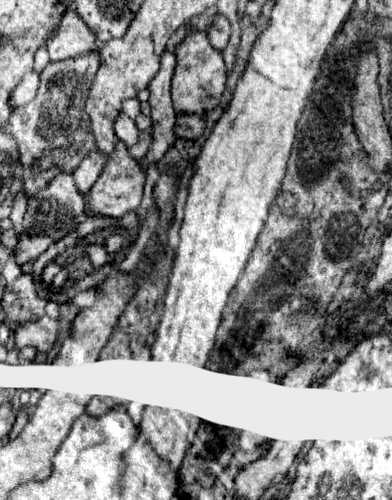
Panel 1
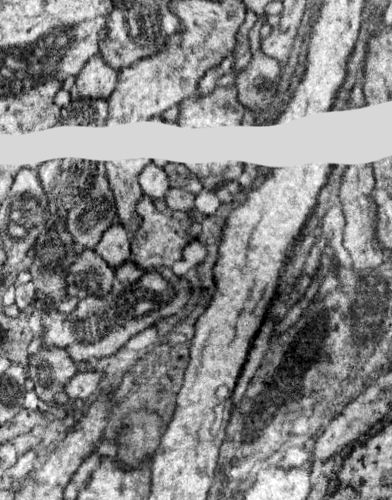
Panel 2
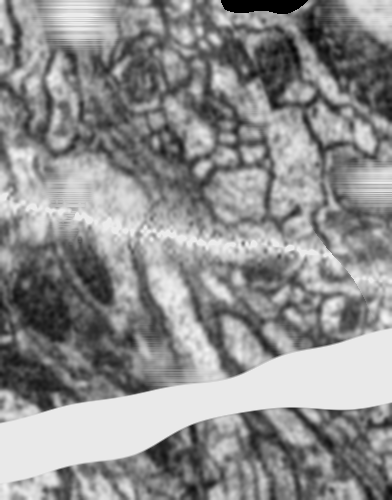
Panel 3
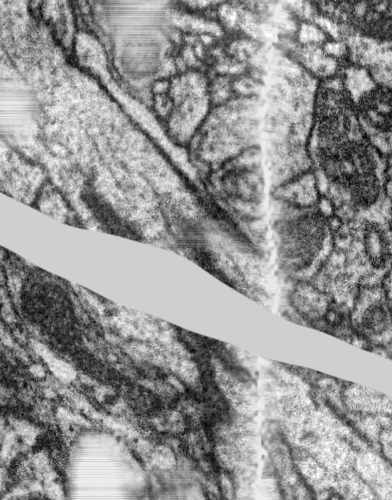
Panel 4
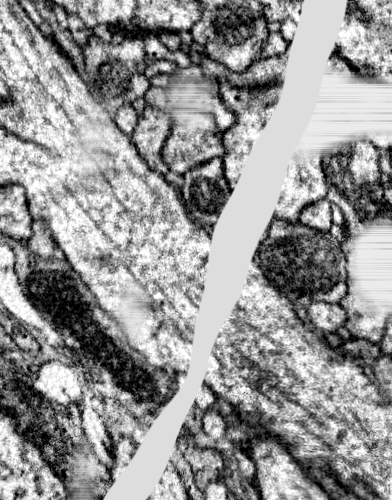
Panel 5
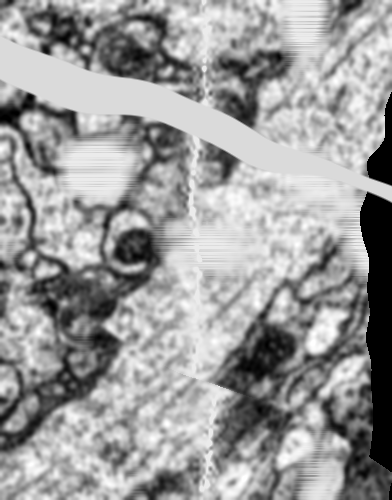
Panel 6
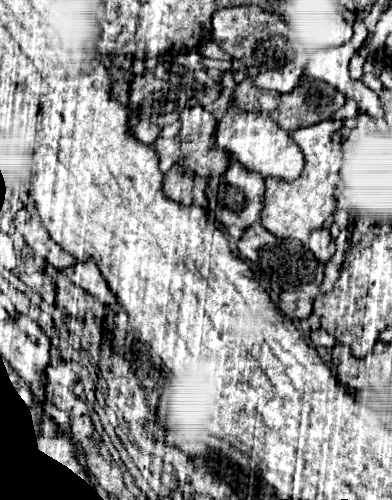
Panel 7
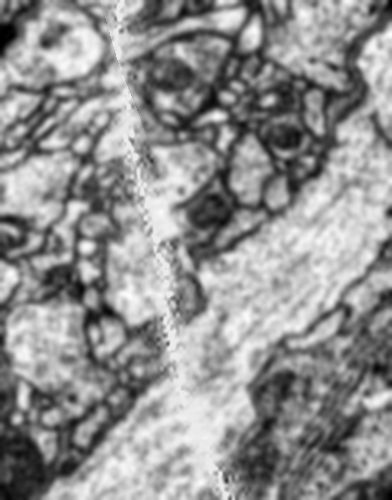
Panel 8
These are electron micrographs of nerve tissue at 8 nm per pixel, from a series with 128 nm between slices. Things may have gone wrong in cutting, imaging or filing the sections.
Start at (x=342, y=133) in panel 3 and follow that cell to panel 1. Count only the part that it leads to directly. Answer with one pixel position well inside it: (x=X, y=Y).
(x=75, y=39)

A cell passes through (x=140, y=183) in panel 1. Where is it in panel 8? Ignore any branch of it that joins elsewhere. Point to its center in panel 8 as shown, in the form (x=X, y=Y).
(x=251, y=165)

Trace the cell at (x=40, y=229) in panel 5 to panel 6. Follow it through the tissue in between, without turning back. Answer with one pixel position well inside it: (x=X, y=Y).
(x=284, y=308)

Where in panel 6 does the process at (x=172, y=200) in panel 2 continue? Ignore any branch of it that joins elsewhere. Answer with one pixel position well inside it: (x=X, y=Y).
(x=171, y=142)

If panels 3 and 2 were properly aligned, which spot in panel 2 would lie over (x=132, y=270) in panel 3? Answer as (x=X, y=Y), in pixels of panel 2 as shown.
(x=269, y=308)

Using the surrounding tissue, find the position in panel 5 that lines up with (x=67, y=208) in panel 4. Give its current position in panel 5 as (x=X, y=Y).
(x=52, y=223)

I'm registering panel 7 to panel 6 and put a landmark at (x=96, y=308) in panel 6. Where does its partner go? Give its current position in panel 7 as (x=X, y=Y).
(x=271, y=267)

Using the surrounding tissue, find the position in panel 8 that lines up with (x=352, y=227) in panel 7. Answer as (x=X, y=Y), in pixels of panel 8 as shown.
(x=84, y=289)

